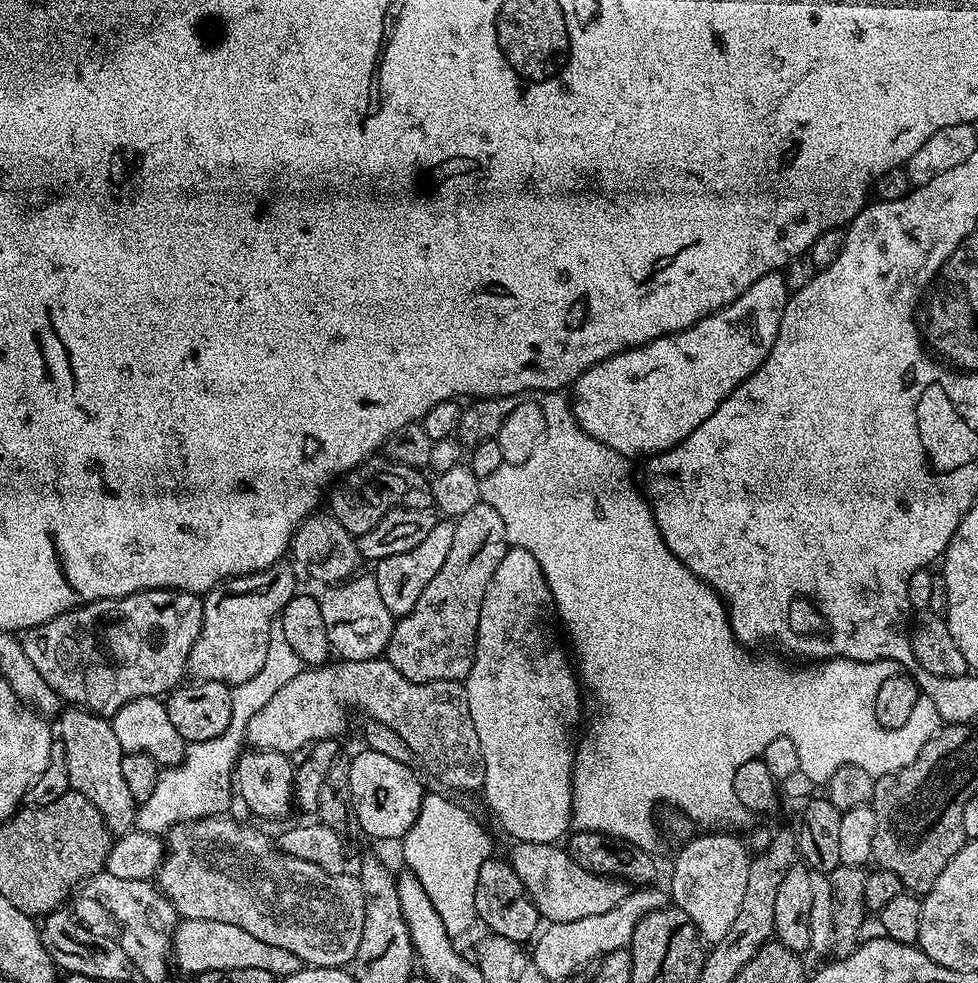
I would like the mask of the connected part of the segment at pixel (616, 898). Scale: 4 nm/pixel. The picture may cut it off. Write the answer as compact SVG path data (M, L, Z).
M516 842L512 853L506 856L514 874L522 878L528 897L534 902L541 917L553 924L578 922L578 918L590 918L593 914L604 914L628 897L630 888L623 880L614 876L599 876L582 866L563 847L538 842Z

